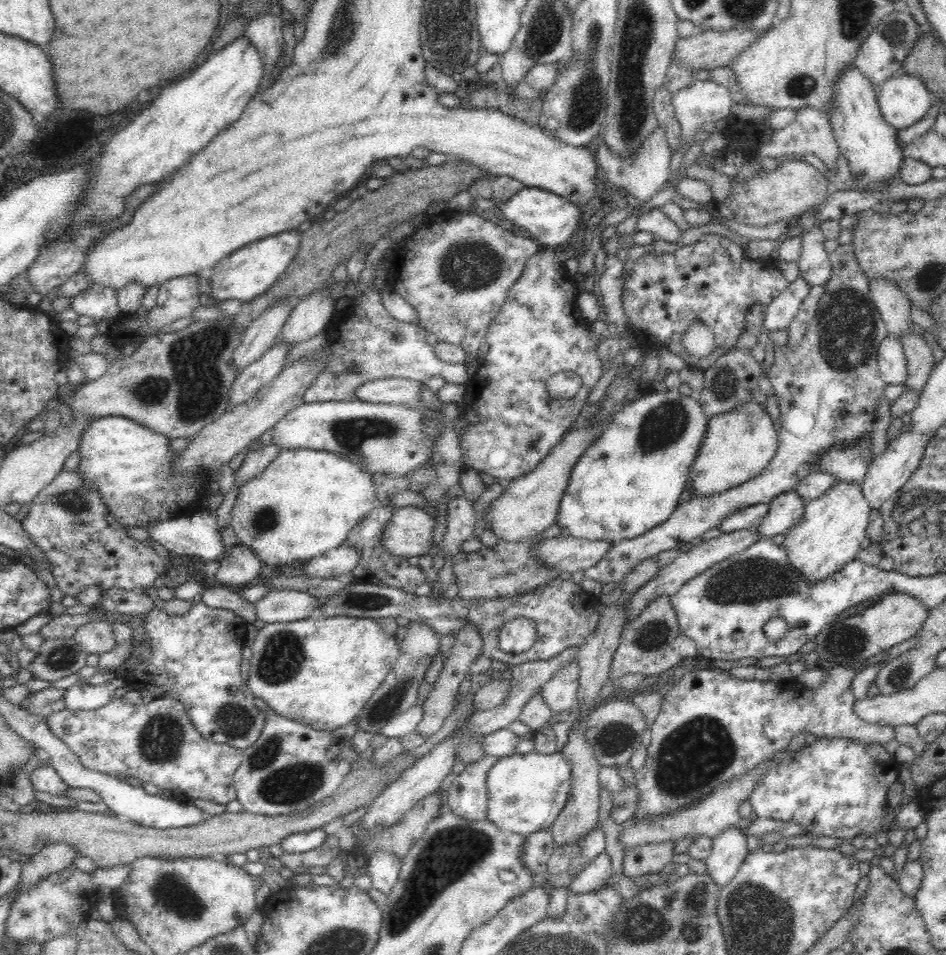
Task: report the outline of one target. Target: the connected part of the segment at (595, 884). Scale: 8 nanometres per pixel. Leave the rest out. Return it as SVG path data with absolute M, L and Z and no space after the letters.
M605 852L599 854L564 889L568 891L569 895L570 893L589 893L601 888L616 879L610 866L612 864L608 854Z

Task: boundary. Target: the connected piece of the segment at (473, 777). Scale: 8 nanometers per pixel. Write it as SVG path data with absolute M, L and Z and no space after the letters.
M485 754L480 760L464 766L463 771L454 779L443 795L444 802L454 815L469 821L488 821L486 776L488 770L492 768L492 764L498 759L498 757Z

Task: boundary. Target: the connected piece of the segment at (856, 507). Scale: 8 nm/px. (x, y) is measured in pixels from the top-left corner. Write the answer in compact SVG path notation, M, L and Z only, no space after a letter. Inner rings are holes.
M840 481L819 498L805 504L800 521L785 532L783 547L790 565L808 581L828 579L844 564L857 558L860 542L866 538L866 526L871 512L865 500L864 481Z

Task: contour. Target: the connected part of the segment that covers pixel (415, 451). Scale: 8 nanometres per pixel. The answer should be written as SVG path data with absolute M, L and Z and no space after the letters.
M358 398L354 400L331 400L330 402L302 403L284 414L272 428L272 444L276 444L282 449L308 448L312 450L324 450L334 452L347 460L350 460L360 470L375 473L386 473L396 477L404 477L416 468L419 468L430 456L431 449L435 446L425 438L425 433L421 428L422 420L427 419L420 413L406 407L406 405L376 404L374 402L364 402Z

